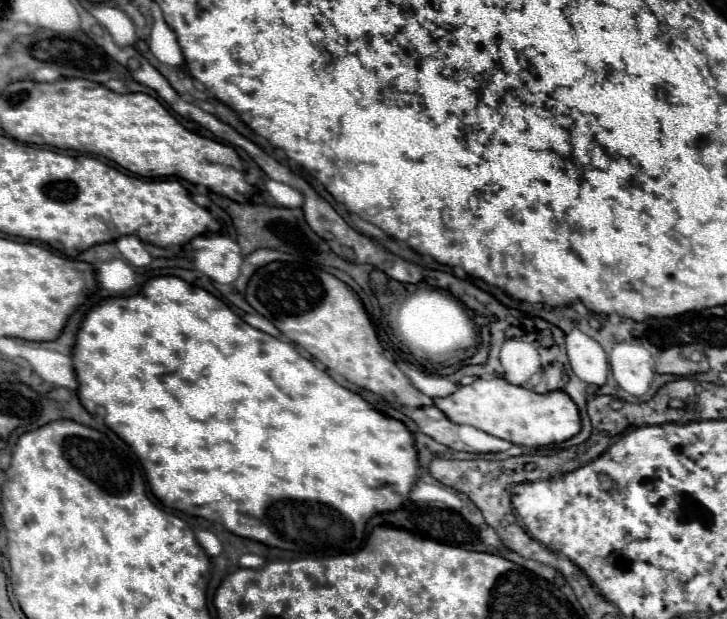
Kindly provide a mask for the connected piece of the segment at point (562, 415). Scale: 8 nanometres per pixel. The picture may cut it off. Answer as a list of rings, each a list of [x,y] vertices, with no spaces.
[[[478,377],[472,385],[460,385],[456,393],[434,399],[434,405],[452,423],[472,425],[488,435],[524,447],[546,447],[552,443],[562,443],[580,431],[580,415],[568,395],[564,395],[562,391],[540,395],[536,391],[510,385],[502,377]]]

